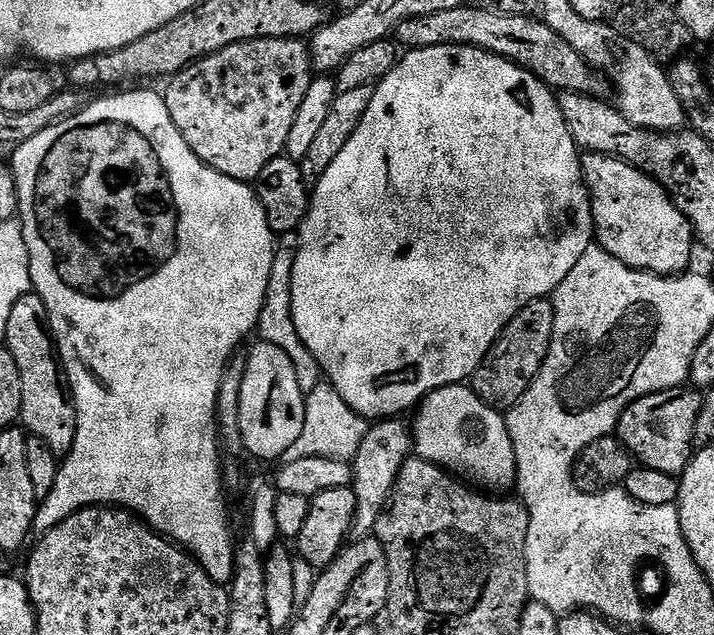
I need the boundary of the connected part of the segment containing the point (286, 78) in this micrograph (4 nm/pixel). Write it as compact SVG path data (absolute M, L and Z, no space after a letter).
M262 38L226 46L226 50L218 50L218 54L194 61L167 81L168 89L163 89L162 95L174 126L178 126L190 150L194 150L207 168L232 180L254 182L258 174L266 170L266 162L285 155L290 126L294 126L294 118L298 118L298 106L302 106L302 98L306 98L313 78L310 48L303 39Z

